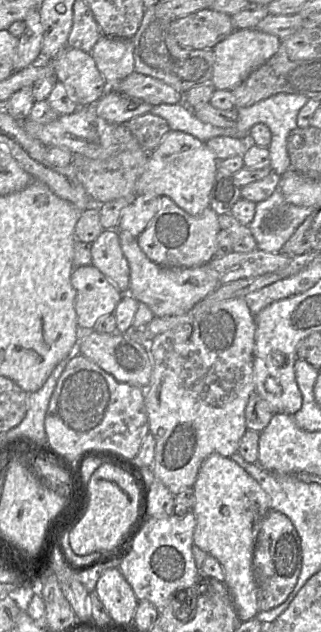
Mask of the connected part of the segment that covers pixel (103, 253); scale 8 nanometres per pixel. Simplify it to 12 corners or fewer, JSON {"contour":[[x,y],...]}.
{"contour":[[118,230],[91,244],[92,265],[122,293],[130,267]]}

